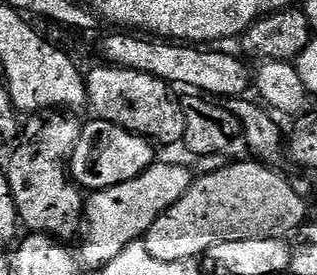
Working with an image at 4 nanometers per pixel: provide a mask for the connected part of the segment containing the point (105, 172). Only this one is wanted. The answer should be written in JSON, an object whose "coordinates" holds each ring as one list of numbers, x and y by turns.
{"coordinates":[[93,117,90,120,82,126,81,140,67,160,69,174,78,187,89,193,102,191,123,181,131,181,131,177,137,177,155,162,155,147,150,140,106,119]]}

